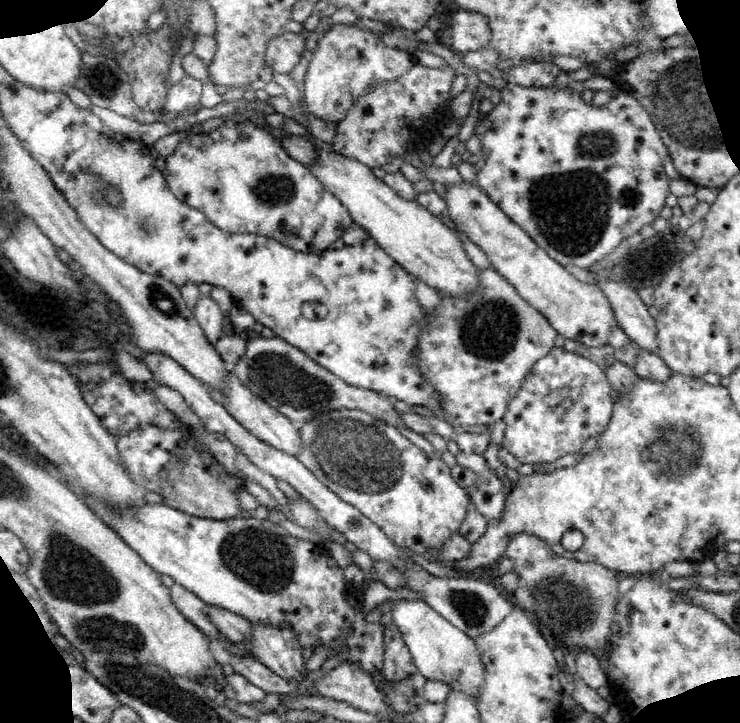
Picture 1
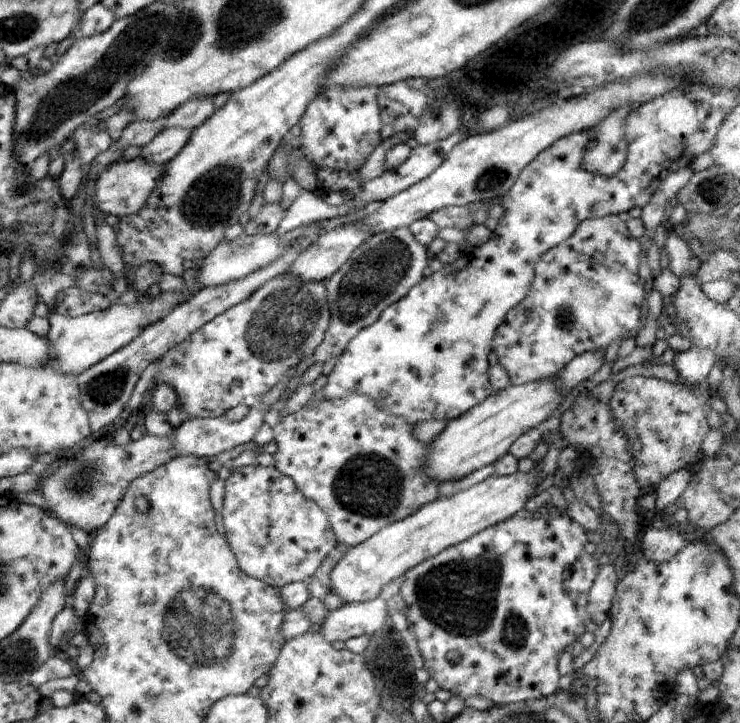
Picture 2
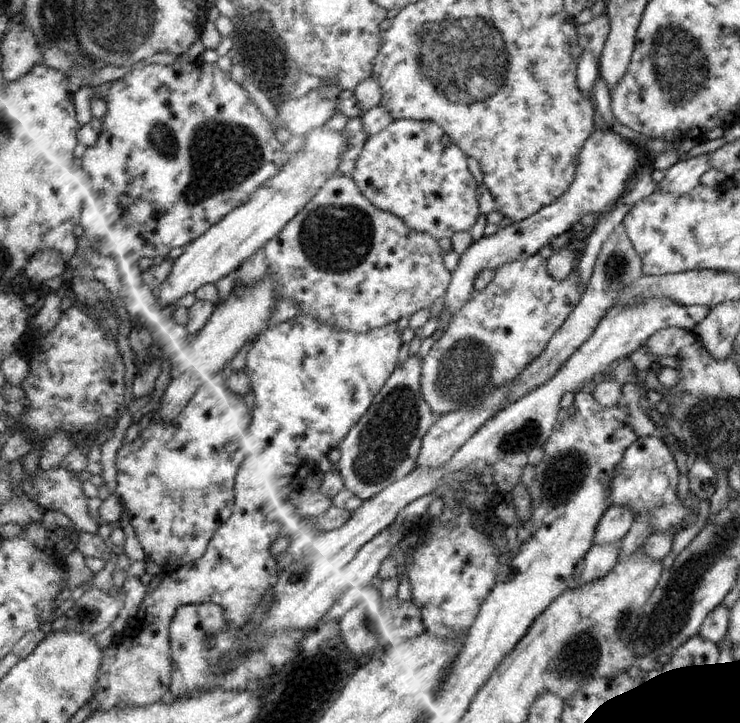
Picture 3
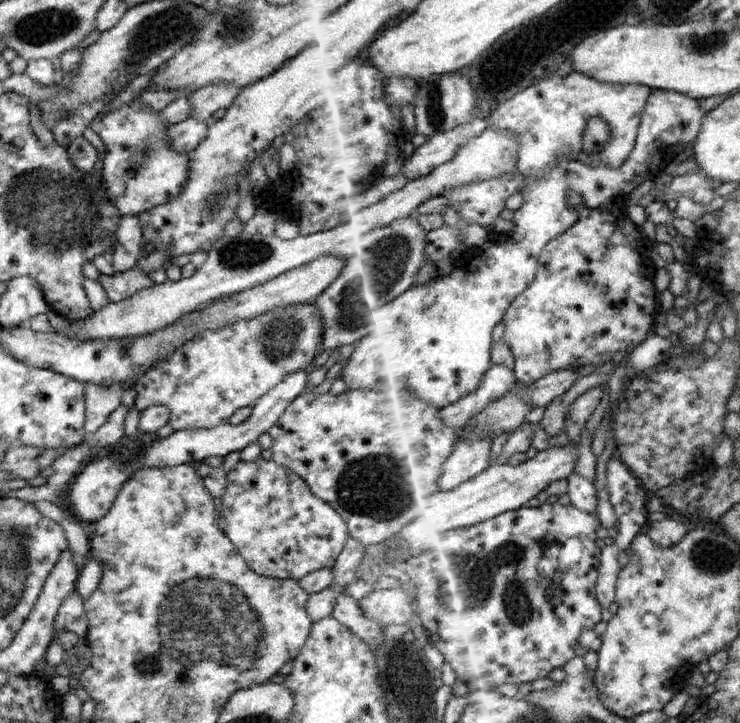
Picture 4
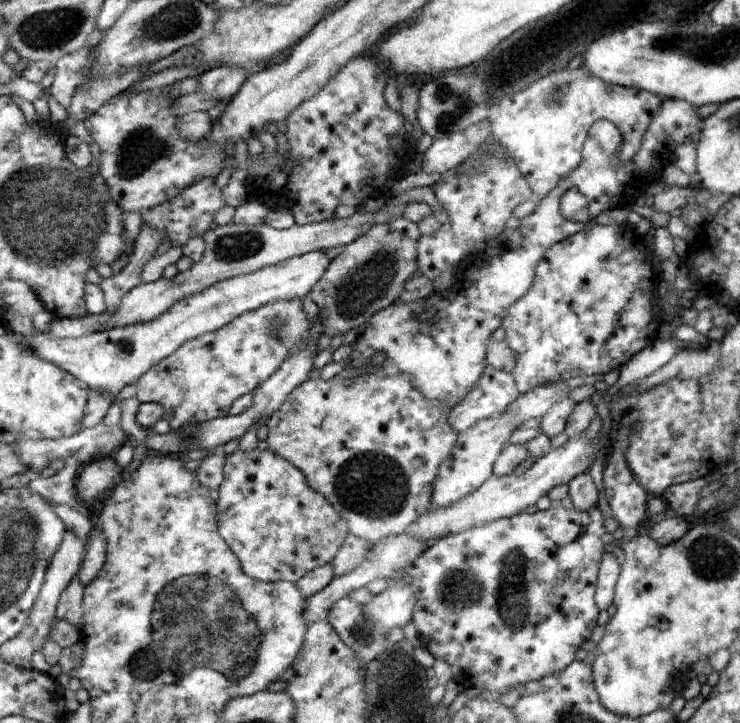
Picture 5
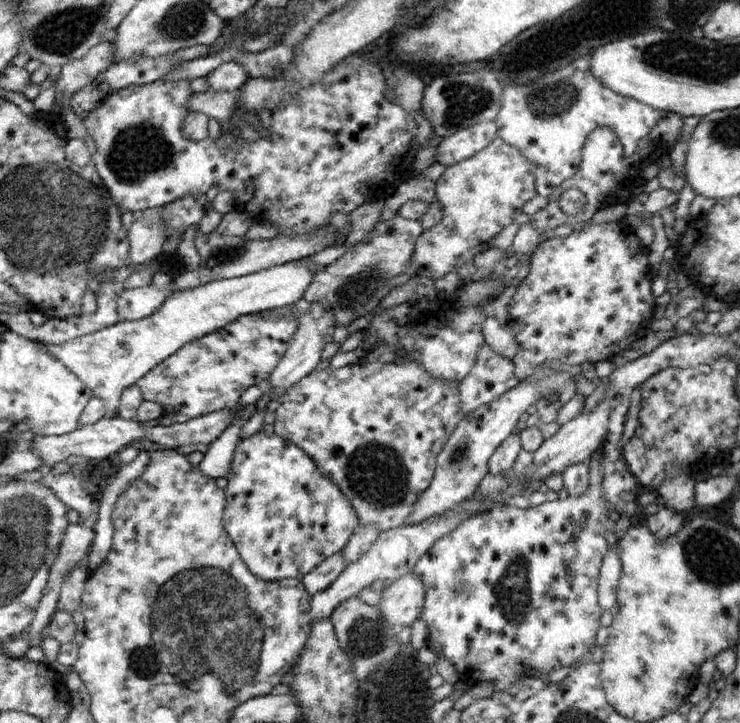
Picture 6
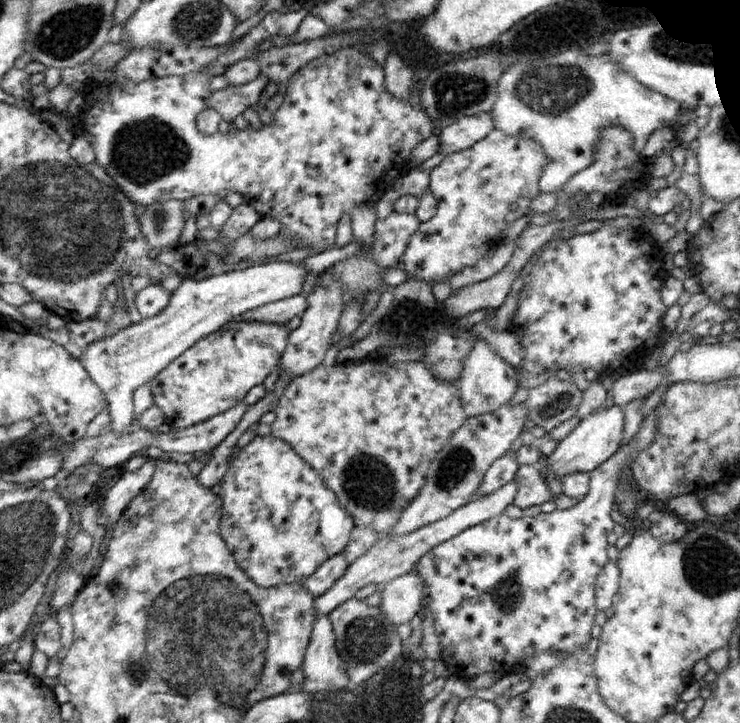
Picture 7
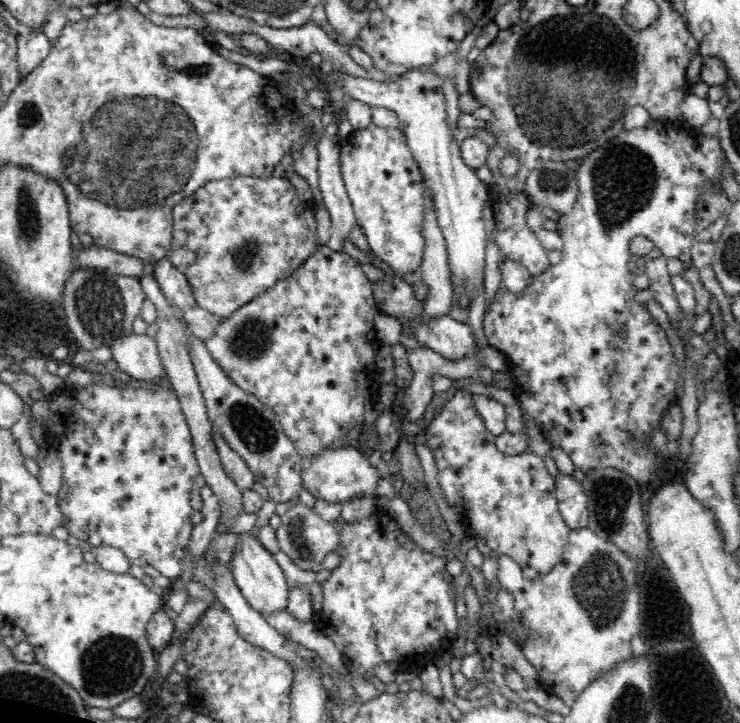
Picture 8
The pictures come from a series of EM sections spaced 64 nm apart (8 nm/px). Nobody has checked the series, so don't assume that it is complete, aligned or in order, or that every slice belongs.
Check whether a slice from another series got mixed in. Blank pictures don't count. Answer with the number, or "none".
none

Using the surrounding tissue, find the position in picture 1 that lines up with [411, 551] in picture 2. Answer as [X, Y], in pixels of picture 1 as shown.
[540, 268]

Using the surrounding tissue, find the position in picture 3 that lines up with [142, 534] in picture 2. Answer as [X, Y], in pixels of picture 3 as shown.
[545, 134]

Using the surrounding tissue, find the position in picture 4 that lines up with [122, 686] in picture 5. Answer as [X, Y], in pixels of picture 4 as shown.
[125, 686]

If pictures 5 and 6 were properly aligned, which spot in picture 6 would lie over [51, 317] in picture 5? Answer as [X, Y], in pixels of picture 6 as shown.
[46, 318]

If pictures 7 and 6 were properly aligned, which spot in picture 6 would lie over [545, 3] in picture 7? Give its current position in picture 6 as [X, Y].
[545, 14]

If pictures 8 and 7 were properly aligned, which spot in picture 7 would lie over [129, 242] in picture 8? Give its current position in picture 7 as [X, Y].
[299, 627]

